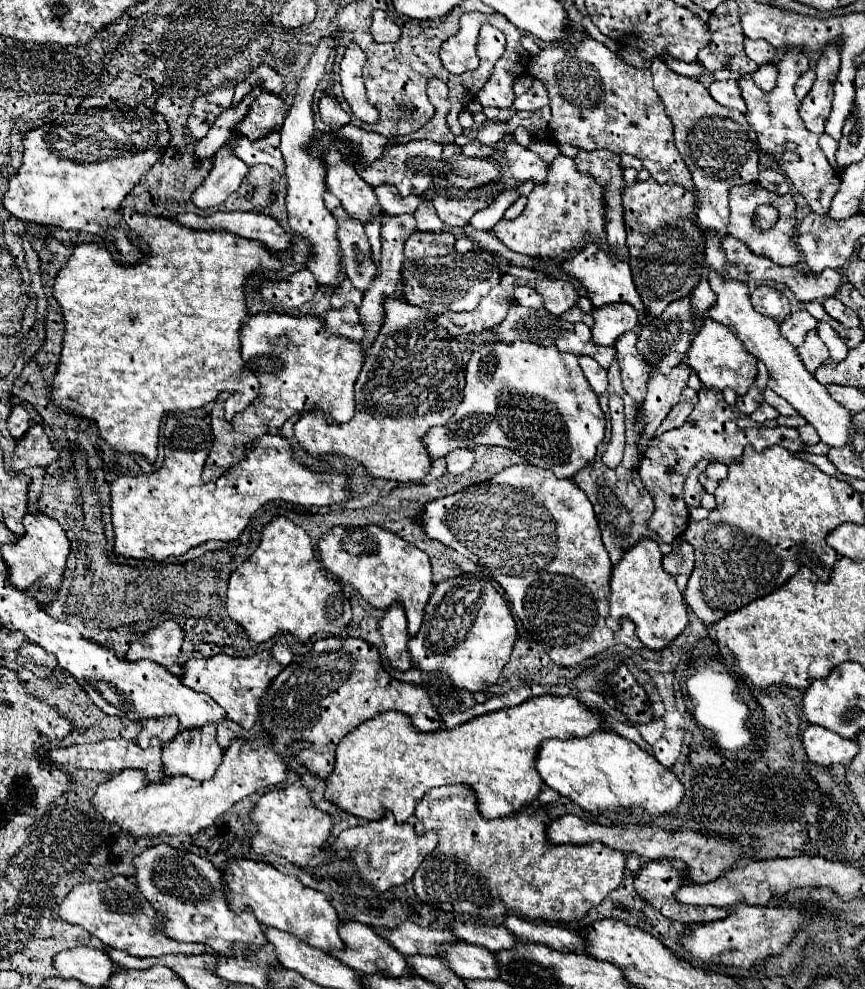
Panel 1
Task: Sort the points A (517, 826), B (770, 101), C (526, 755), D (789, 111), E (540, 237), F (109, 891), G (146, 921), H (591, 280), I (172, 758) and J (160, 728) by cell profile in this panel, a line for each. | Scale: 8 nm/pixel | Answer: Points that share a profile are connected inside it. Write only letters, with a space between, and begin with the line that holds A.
A
B D
C
E
F G
H
I
J

